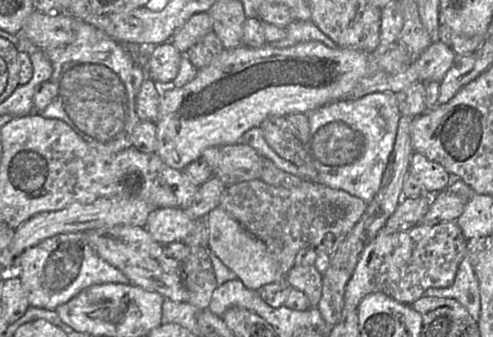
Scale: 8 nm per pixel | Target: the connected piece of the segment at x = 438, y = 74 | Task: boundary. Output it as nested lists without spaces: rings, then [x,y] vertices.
[[[442,41],[433,42],[414,61],[419,81],[441,82],[452,66],[455,57],[456,54],[453,50]]]

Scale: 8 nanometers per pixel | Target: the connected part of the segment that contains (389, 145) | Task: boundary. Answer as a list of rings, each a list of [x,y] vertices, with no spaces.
[[[373,92],[358,99],[341,99],[333,101],[307,114],[310,133],[304,145],[306,161],[297,166],[280,157],[267,143],[259,127],[246,131],[240,142],[248,144],[263,157],[270,160],[279,169],[298,176],[303,181],[319,183],[330,188],[344,190],[369,203],[377,193],[389,157],[393,151],[401,114],[394,92]]]

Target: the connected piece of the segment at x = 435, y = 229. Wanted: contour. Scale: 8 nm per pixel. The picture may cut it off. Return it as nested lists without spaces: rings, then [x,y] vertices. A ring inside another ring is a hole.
[[[457,221],[421,222],[404,231],[384,232],[382,229],[364,248],[354,272],[348,281],[344,302],[346,307],[358,310],[361,300],[369,293],[382,292],[398,302],[412,304],[421,298],[429,288],[445,288],[453,284],[461,261],[468,254],[468,241]]]

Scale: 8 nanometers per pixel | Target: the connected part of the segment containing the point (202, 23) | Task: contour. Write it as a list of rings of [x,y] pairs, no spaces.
[[[207,12],[192,15],[179,29],[175,31],[170,42],[182,54],[186,52],[201,38],[213,31],[213,23]]]

